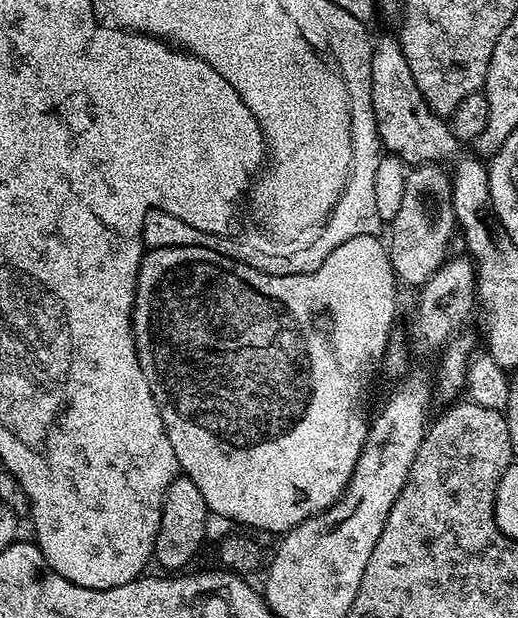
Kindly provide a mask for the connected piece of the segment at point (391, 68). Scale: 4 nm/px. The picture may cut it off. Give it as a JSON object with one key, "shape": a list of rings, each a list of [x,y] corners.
{"shape":[[[398,37],[383,38],[371,48],[371,76],[369,79],[371,117],[377,120],[377,132],[382,149],[388,154],[396,154],[408,164],[439,164],[442,158],[451,158],[461,144],[453,136],[450,125],[437,117],[425,104],[413,72],[405,60],[405,52],[399,47]]]}

